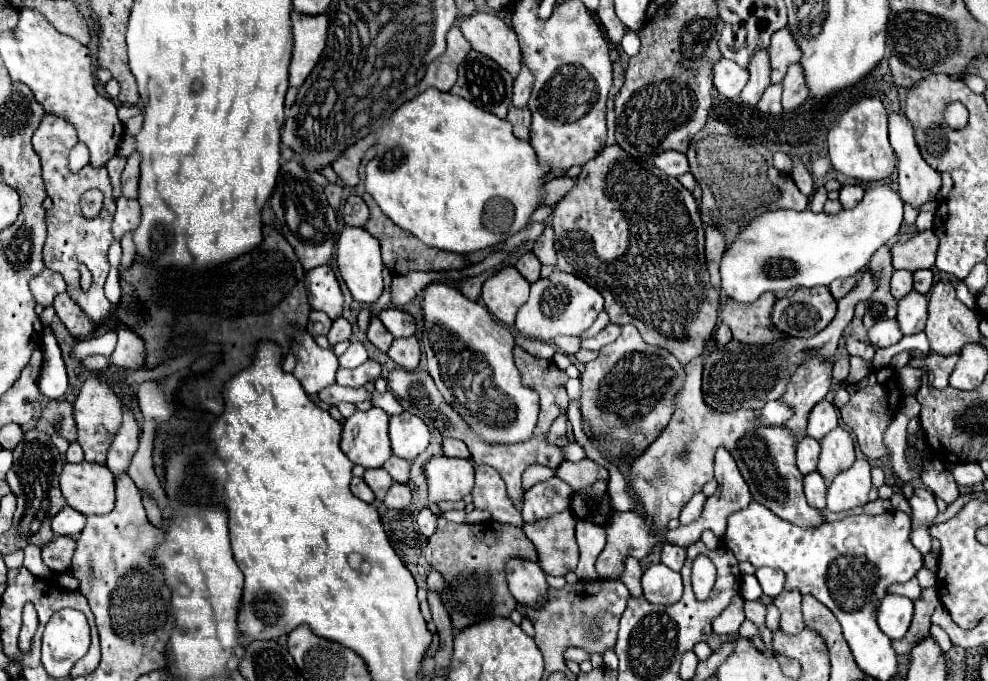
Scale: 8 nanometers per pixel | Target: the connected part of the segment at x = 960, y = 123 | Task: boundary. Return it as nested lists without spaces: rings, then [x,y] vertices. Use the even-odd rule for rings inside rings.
[[[952,102],[944,110],[944,120],[950,128],[962,130],[968,124],[968,108],[962,102]]]

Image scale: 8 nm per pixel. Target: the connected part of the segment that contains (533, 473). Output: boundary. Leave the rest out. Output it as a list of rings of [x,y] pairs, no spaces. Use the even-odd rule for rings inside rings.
[[[532,464],[532,466],[526,468],[526,472],[524,472],[524,476],[522,476],[522,482],[524,482],[524,488],[528,490],[528,488],[532,488],[534,484],[538,484],[538,482],[542,482],[542,480],[548,480],[548,478],[552,478],[552,476],[554,476],[554,470],[546,468],[546,466],[540,466],[540,464]]]

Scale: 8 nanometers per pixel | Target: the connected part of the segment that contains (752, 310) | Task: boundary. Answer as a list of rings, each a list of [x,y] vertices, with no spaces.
[[[764,292],[760,300],[752,304],[740,304],[736,300],[726,300],[720,306],[720,320],[730,326],[732,336],[740,344],[776,344],[788,336],[772,324],[772,308],[776,294]]]

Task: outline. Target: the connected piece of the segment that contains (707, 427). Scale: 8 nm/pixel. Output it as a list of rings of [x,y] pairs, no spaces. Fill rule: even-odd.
[[[694,358],[684,366],[686,378],[684,378],[684,386],[678,390],[676,398],[674,398],[674,414],[670,424],[664,428],[664,432],[658,436],[658,440],[654,440],[648,450],[636,458],[636,462],[630,466],[630,488],[632,494],[640,500],[640,504],[644,506],[644,512],[648,516],[648,520],[652,522],[652,526],[656,528],[666,528],[666,524],[672,518],[680,516],[682,506],[692,498],[692,494],[700,492],[702,486],[712,480],[712,460],[714,460],[714,452],[718,446],[724,446],[736,460],[740,472],[744,474],[744,480],[750,486],[752,498],[760,504],[766,504],[766,508],[770,508],[776,516],[808,528],[808,526],[816,526],[822,524],[824,518],[820,516],[820,512],[812,506],[808,506],[804,490],[802,490],[802,474],[796,468],[796,440],[792,440],[792,436],[788,436],[786,428],[780,426],[768,426],[768,428],[760,428],[758,424],[752,424],[752,410],[734,410],[734,412],[716,412],[712,410],[704,396],[702,396],[702,358]],[[656,472],[664,472],[664,476],[660,480],[656,480]]]

